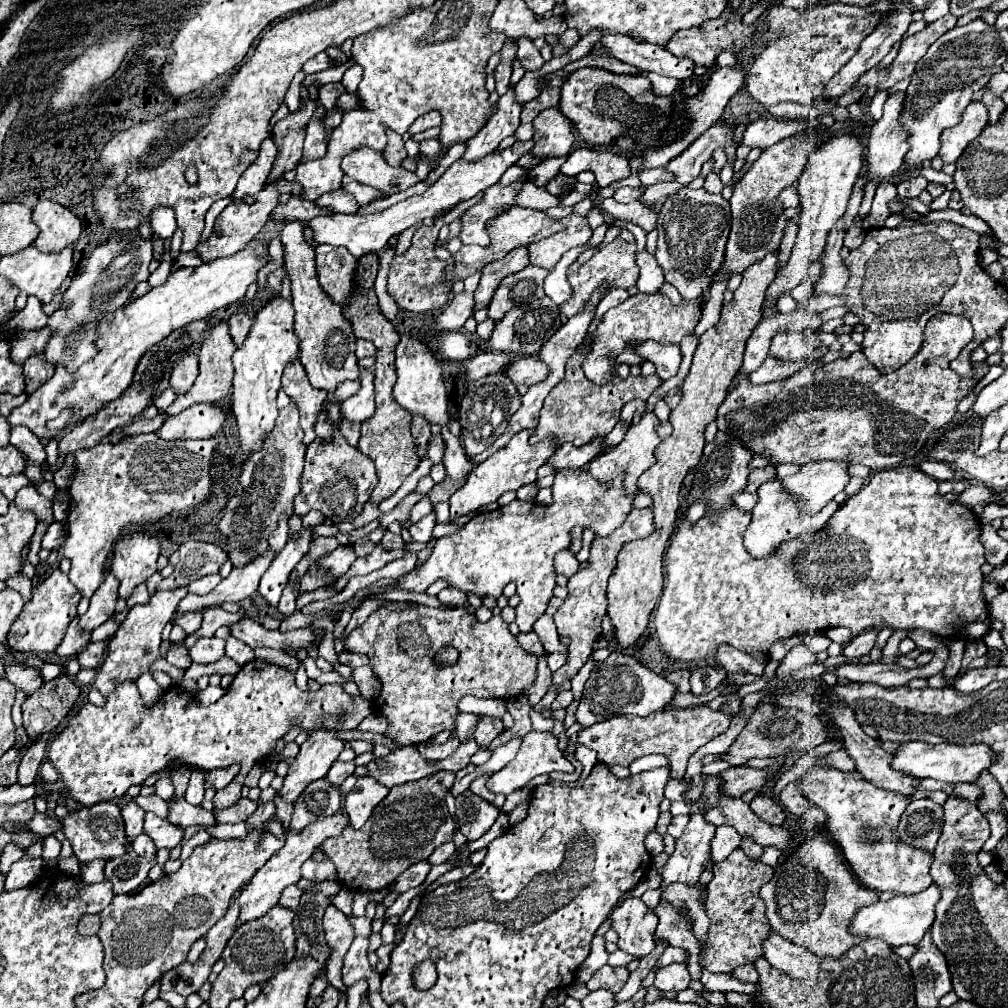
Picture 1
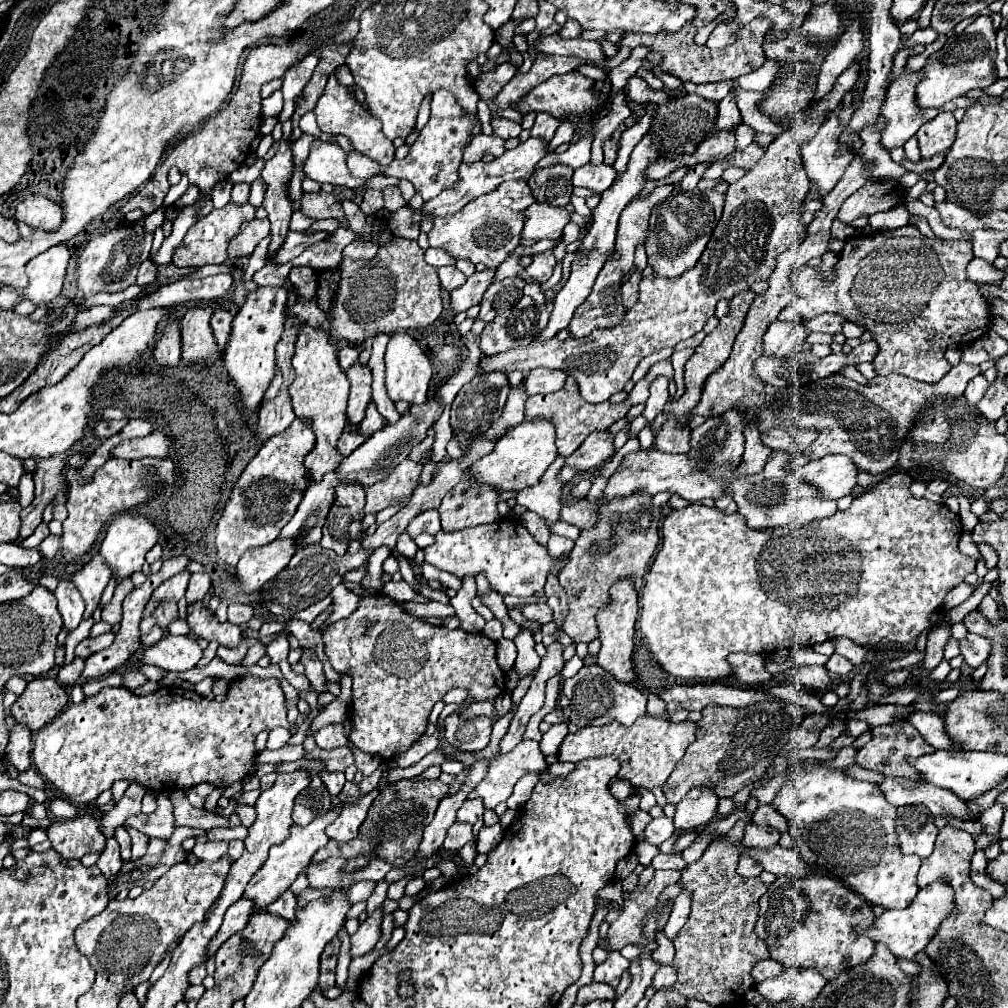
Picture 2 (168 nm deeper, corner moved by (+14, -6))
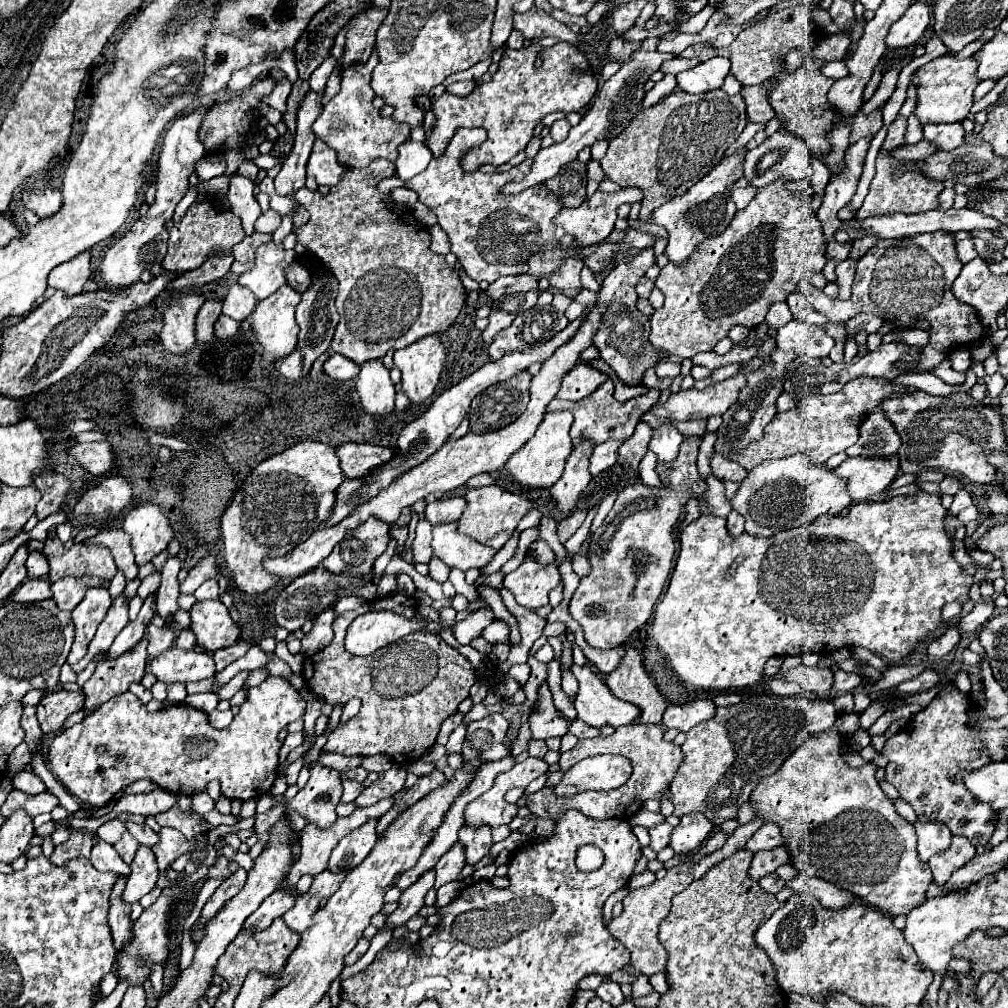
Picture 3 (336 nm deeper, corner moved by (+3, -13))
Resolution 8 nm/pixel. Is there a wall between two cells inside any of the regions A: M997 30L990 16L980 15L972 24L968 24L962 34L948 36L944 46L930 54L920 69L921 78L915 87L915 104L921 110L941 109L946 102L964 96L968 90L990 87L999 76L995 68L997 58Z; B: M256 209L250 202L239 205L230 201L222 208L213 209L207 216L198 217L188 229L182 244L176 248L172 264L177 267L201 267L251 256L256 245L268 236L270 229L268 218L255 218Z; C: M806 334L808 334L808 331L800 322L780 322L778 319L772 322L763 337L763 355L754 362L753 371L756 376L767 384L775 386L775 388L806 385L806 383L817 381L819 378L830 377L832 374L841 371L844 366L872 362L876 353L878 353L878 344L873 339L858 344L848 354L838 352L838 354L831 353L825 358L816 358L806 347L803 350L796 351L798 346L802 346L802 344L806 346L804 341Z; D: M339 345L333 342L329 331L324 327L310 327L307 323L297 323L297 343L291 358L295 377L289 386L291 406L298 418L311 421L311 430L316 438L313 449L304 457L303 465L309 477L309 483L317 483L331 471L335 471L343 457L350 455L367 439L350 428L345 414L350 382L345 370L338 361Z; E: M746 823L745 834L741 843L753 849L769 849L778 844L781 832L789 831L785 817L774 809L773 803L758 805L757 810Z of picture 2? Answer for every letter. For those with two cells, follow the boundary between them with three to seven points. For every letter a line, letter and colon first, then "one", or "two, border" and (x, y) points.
A: one
B: two, border (254, 217), (249, 219), (229, 241), (226, 251), (229, 259)
C: two, border (797, 351), (783, 357), (763, 355)
D: two, border (349, 427), (339, 436), (336, 442), (336, 449), (343, 456)
E: two, border (751, 822), (757, 825), (769, 825), (780, 833)

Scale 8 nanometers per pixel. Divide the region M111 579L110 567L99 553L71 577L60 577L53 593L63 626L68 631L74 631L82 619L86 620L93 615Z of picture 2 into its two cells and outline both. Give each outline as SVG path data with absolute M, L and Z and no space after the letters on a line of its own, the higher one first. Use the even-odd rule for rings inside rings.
M99 553L69 577L69 581L76 585L85 601L83 620L90 618L94 610L98 608L104 589L111 579L110 567L104 563Z
M62 576L53 593L57 600L57 608L62 615L63 626L68 631L74 631L82 622L85 611L85 601L78 588L69 581L69 577Z

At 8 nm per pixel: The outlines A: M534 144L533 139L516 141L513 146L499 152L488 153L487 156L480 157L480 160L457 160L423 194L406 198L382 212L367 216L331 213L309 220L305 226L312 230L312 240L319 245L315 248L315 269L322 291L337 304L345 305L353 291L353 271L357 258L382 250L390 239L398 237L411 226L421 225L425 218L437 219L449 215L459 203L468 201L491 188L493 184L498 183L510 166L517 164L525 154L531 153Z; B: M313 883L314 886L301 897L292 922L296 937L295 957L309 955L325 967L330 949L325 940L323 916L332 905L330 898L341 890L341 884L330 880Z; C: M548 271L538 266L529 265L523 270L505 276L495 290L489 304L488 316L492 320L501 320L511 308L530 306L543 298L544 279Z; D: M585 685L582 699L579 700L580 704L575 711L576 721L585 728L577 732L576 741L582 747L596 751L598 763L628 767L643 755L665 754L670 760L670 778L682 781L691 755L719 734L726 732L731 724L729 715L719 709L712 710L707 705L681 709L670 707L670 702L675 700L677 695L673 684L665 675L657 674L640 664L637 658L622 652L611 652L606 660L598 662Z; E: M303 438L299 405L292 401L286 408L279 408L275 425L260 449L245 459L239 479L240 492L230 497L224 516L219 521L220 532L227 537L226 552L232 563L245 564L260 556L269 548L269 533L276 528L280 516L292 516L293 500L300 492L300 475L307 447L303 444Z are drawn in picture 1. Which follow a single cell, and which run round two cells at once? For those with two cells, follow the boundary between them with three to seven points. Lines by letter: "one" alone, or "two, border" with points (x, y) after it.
A: two, border (319, 245), (324, 243), (342, 246), (356, 259)
B: one
C: one
D: two, border (670, 707), (658, 709), (645, 716), (634, 713), (614, 715), (585, 727)
E: one

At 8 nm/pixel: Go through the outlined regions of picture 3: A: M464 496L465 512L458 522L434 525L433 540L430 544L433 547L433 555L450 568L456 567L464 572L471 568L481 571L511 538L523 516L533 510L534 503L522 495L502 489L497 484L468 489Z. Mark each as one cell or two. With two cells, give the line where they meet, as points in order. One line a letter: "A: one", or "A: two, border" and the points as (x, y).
A: two, border (457, 522), (457, 527), (463, 533), (492, 546), (497, 551)

